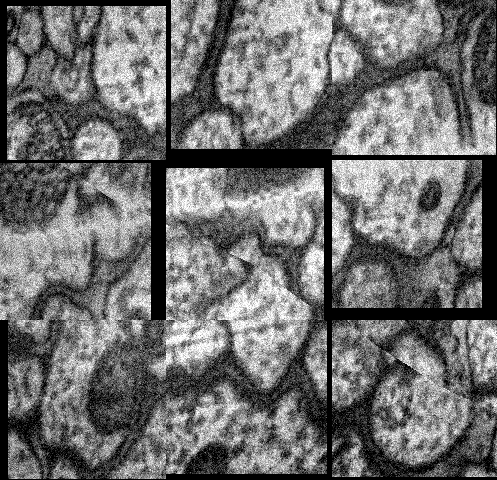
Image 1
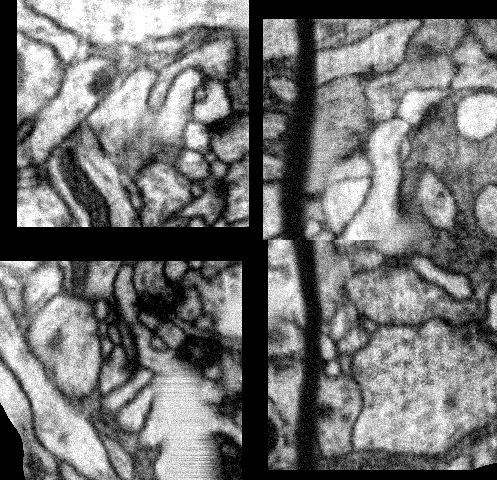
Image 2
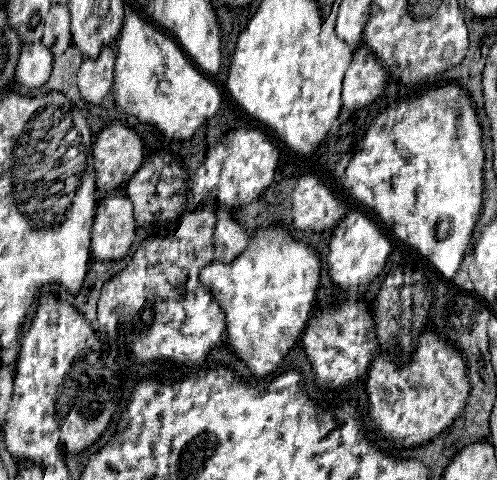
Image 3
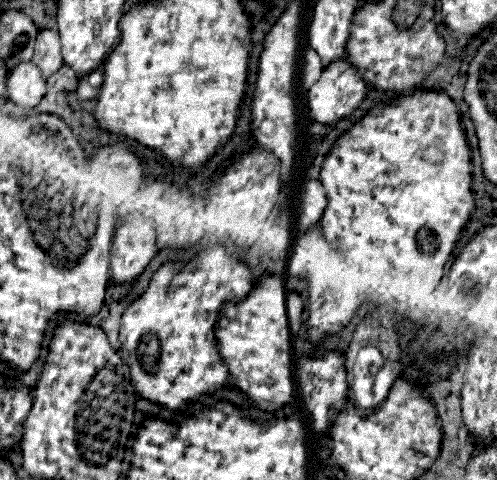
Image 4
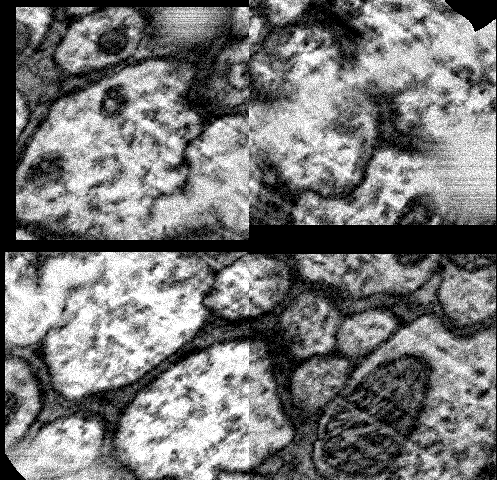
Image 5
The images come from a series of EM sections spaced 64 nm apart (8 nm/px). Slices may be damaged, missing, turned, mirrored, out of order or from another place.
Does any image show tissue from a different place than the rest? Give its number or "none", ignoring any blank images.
2

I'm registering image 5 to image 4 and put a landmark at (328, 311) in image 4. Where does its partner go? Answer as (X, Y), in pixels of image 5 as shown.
(243, 144)

